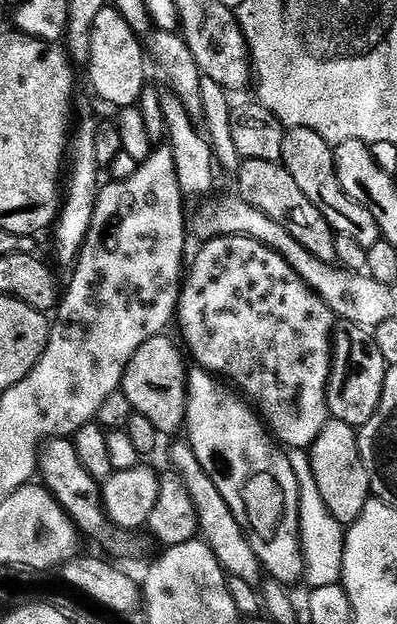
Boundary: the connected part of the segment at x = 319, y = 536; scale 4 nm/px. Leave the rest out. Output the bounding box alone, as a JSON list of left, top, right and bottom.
[288,449,346,588]

